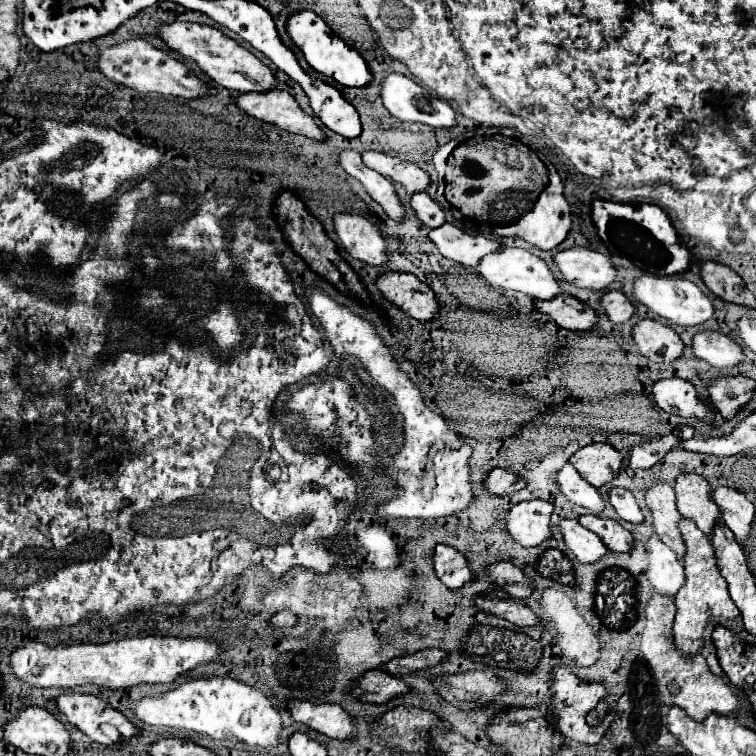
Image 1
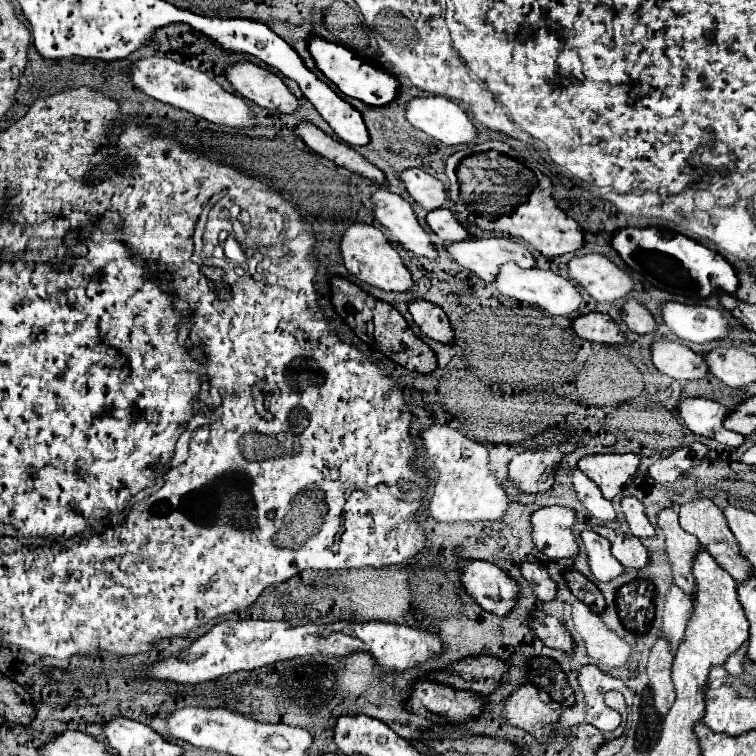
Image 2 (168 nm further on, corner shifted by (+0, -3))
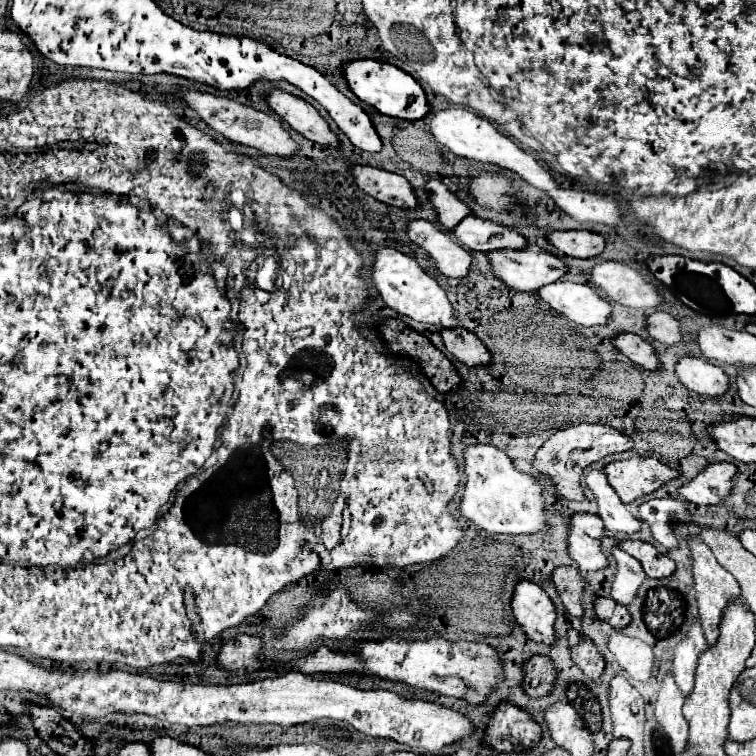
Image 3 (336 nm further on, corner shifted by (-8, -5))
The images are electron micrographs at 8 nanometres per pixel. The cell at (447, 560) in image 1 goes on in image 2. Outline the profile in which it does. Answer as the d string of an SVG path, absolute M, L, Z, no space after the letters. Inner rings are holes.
M481 560L459 564L461 584L467 594L487 612L507 616L519 596L519 586L497 566Z

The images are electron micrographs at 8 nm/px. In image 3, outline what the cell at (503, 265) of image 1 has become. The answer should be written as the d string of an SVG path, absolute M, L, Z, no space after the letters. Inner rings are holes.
M559 280L543 286L539 294L551 308L579 326L603 326L609 322L611 304L603 300L589 284Z

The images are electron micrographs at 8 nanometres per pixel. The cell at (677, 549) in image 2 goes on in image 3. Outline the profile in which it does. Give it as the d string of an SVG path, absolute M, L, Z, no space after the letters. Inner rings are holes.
M689 538L689 548L693 554L693 576L695 576L695 592L697 592L697 602L699 602L699 618L701 618L701 626L703 626L707 642L709 646L713 646L719 638L719 622L723 618L723 610L729 604L739 602L743 598L741 598L741 590L735 578L723 566L719 566L719 562L713 558L713 552L703 540Z

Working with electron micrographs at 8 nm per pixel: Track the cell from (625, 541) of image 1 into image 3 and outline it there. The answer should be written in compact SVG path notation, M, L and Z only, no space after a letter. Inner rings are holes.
M627 540L619 544L621 550L637 558L649 578L667 578L675 572L675 562L663 556L655 546L641 540Z

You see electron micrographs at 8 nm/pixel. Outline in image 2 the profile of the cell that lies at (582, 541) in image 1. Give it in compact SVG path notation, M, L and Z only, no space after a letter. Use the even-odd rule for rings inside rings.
M583 530L581 532L581 542L587 550L587 562L591 566L591 572L597 580L609 582L625 570L619 564L619 560L611 554L611 544L609 544L607 538L595 534L593 530Z

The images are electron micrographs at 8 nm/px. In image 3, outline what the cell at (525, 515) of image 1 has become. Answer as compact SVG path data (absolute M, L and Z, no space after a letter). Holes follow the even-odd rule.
M575 514L569 518L569 556L581 568L581 572L601 570L609 564L601 552L603 520L597 514Z

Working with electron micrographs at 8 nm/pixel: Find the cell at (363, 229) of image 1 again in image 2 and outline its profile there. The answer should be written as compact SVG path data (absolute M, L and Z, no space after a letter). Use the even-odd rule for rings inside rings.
M363 222L351 224L341 236L341 256L345 260L345 268L349 270L349 274L353 274L357 280L373 284L381 290L403 292L413 286L411 274L403 266L397 250L391 246L391 242L385 238L385 234L379 228L375 228L373 224L363 224Z

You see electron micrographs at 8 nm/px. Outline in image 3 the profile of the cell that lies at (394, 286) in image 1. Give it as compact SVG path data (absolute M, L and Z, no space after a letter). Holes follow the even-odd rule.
M451 328L441 330L445 348L465 366L489 366L493 362L491 352L485 348L485 344L469 330L465 328Z

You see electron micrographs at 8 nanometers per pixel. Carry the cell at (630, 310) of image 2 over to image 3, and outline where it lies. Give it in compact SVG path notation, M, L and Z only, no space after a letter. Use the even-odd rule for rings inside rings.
M667 312L651 314L647 320L647 332L665 346L673 346L681 340L681 324Z

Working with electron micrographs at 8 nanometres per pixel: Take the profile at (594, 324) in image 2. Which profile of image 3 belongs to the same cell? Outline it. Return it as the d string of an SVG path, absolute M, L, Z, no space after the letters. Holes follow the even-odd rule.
M619 334L615 340L615 346L639 368L647 370L647 372L655 372L661 368L661 360L657 358L653 346L643 340L637 334Z

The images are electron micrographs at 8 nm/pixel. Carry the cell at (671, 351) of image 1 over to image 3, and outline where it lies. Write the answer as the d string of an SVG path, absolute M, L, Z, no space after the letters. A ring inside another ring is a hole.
M681 358L677 368L677 378L693 392L703 396L721 398L729 390L729 378L727 374L715 366L713 362L707 362L703 358Z

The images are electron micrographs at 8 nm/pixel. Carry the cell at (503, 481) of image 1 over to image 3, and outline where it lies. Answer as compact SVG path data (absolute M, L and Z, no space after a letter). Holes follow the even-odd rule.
M579 424L579 426L565 428L565 430L557 430L543 444L543 448L537 452L533 466L553 480L555 490L557 490L559 496L563 496L567 500L577 500L579 502L579 500L585 500L585 494L581 490L581 474L583 474L583 470L589 464L599 462L601 458L605 458L609 454L627 452L631 448L633 448L633 440L627 434L621 434L619 430L613 430L611 426Z

